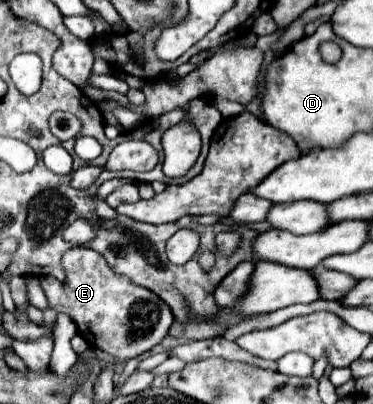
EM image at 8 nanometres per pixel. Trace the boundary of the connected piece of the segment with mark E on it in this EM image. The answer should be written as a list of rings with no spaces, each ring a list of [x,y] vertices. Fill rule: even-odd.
[[[76,246],[64,254],[62,264],[66,270],[64,284],[50,276],[42,276],[40,284],[46,292],[50,308],[72,316],[78,326],[78,334],[84,336],[90,346],[116,358],[134,358],[160,344],[168,334],[174,316],[166,302],[162,302],[154,292],[114,274],[98,252],[86,246]]]

